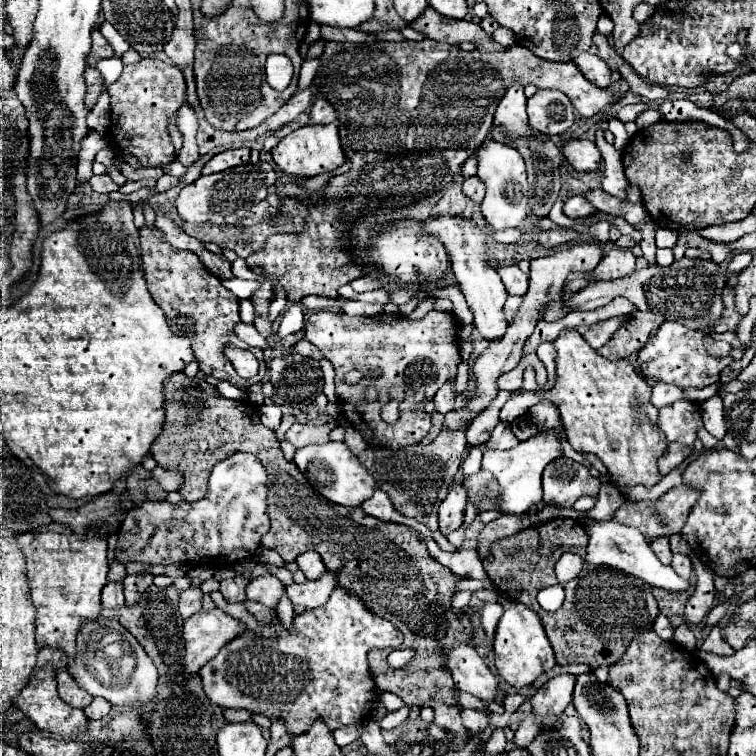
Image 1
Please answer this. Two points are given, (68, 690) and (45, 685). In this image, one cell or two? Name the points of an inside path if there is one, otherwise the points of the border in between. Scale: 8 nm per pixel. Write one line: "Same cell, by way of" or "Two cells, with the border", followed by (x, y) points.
Two cells, with the border (56, 673), (57, 690), (59, 698), (61, 698), (63, 702), (66, 702), (67, 704), (69, 704), (69, 706), (72, 706), (73, 708), (83, 709)

